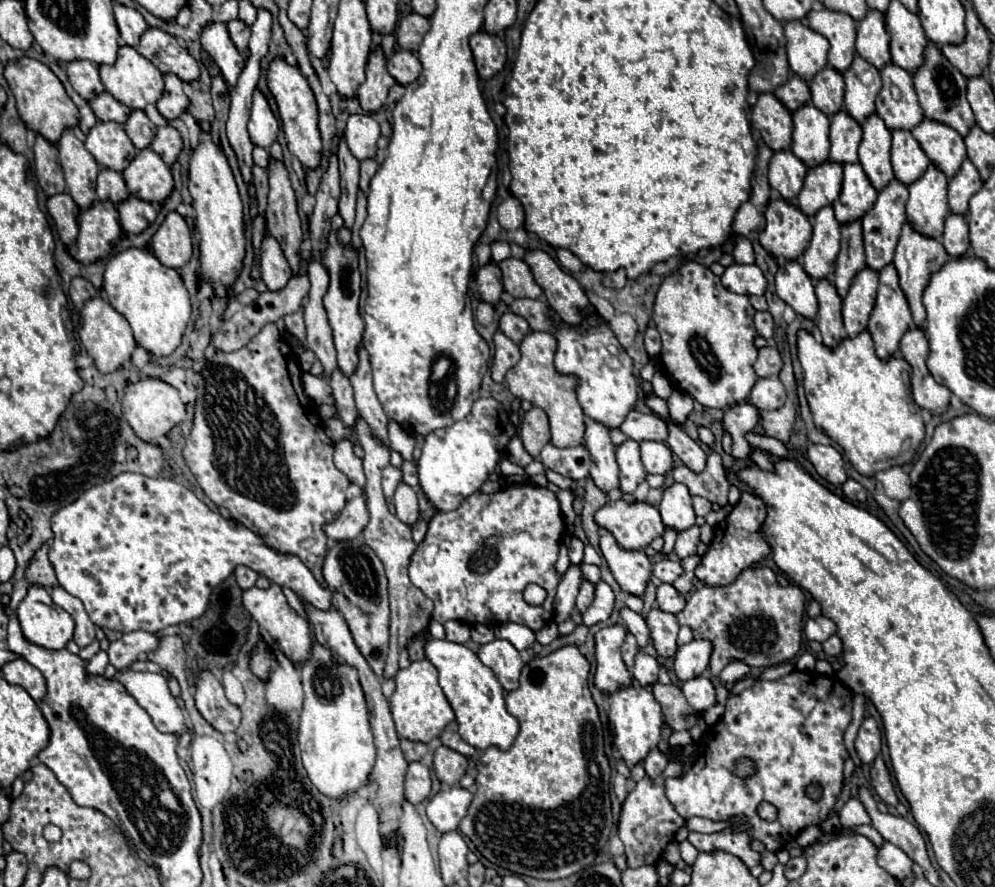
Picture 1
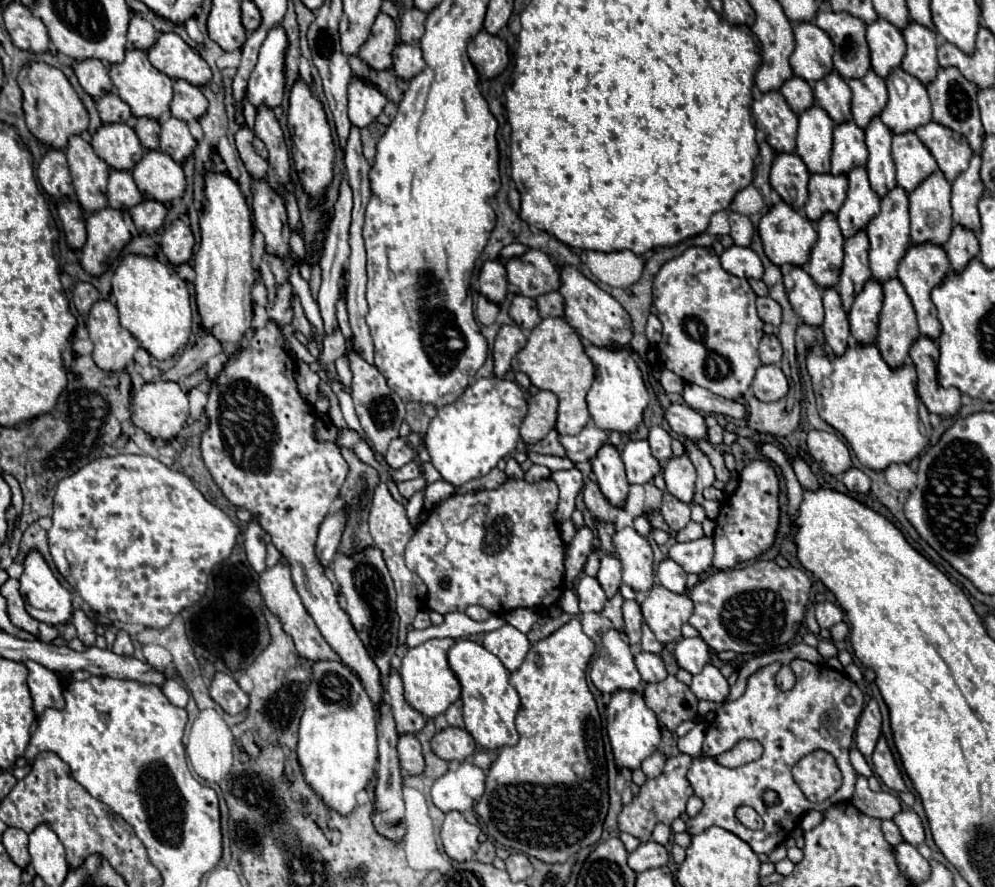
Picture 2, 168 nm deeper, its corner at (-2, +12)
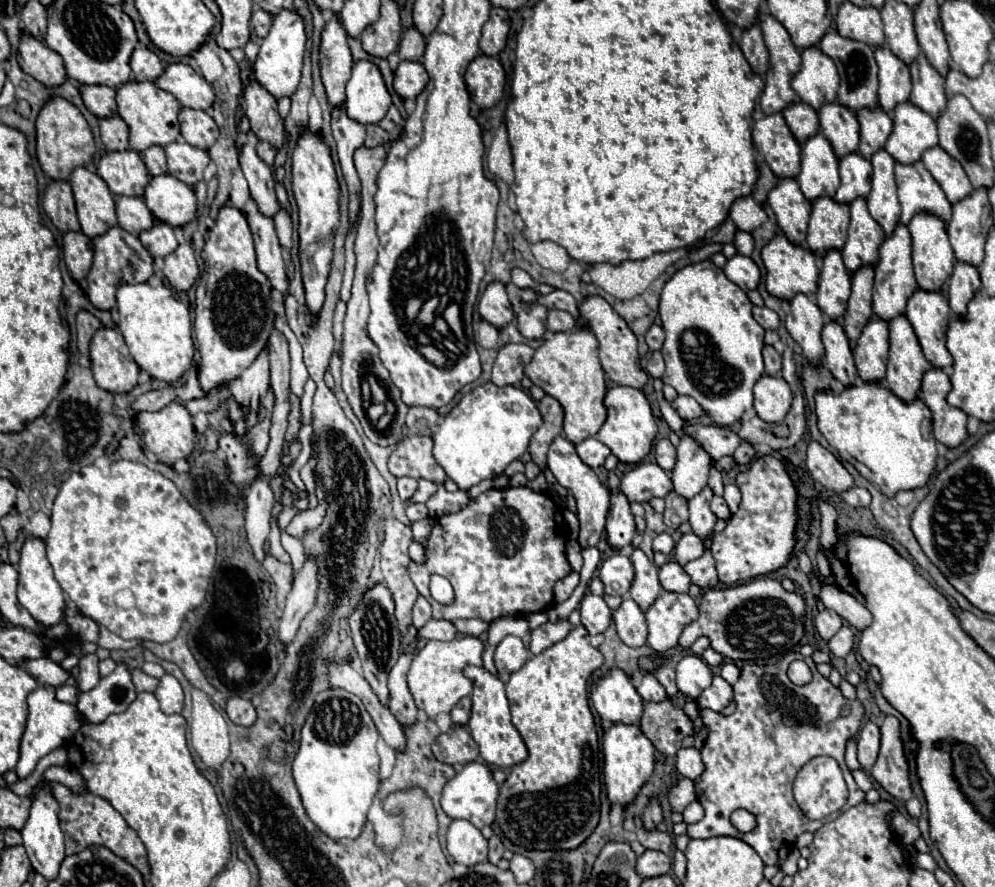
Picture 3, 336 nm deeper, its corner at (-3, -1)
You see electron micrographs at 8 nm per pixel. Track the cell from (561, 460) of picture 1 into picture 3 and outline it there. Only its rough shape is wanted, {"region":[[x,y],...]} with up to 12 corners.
{"region":[[596,438],[576,444],[576,454],[592,470],[604,466],[610,448]]}

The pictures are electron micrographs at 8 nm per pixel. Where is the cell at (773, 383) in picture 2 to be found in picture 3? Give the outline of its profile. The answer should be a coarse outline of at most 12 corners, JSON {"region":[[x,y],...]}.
{"region":[[762,376],[754,410],[764,422],[782,420],[792,392],[782,376]]}

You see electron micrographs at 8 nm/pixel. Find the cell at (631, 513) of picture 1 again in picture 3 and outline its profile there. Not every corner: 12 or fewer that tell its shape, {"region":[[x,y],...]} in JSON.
{"region":[[668,532],[654,538],[654,550],[670,554],[674,540]]}

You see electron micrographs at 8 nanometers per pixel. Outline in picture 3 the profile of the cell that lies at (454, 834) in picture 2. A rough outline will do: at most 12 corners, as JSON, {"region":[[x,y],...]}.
{"region":[[452,820],[446,848],[454,862],[486,862],[488,840],[468,820]]}

